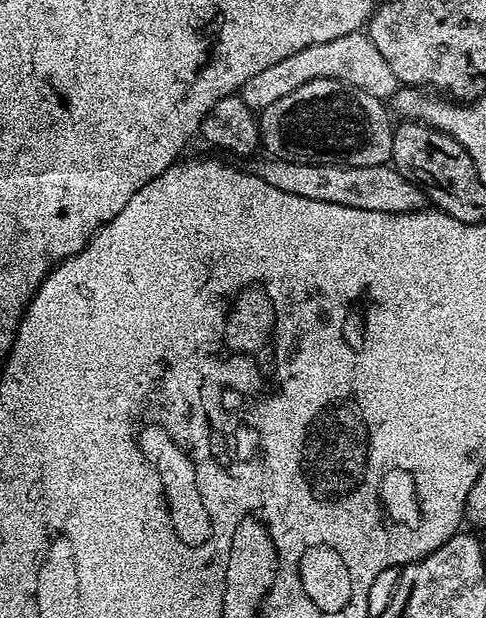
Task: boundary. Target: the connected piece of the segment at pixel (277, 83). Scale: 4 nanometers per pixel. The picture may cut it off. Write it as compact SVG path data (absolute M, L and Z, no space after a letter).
M361 30L342 34L342 38L330 38L330 42L318 42L314 46L306 46L306 50L298 50L290 54L290 58L282 58L282 62L274 62L274 66L266 66L259 74L254 74L244 83L242 95L246 106L253 110L263 110L270 102L278 102L278 98L286 98L298 86L306 86L306 82L315 80L340 80L363 92L369 92L374 98L387 101L395 97L398 91L398 81L394 70L378 54L378 46Z

